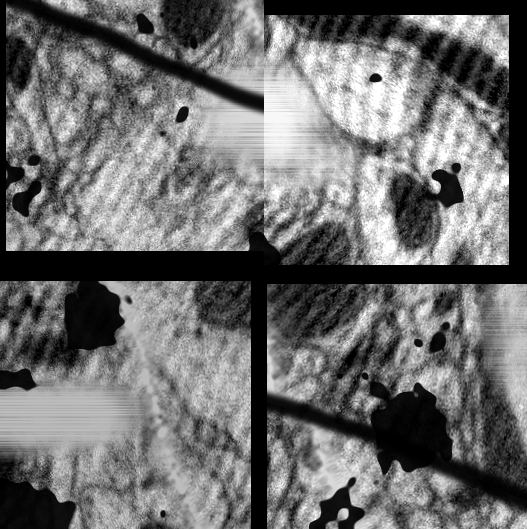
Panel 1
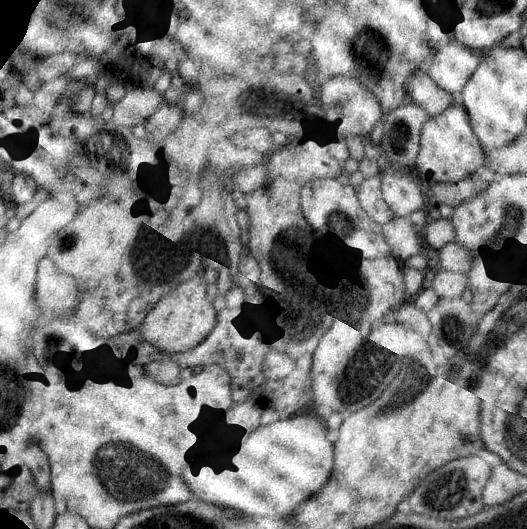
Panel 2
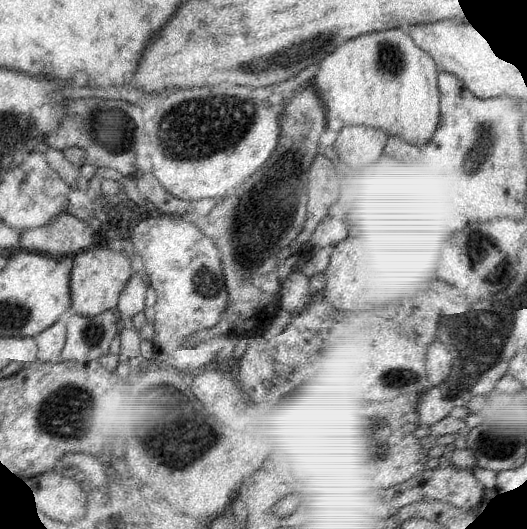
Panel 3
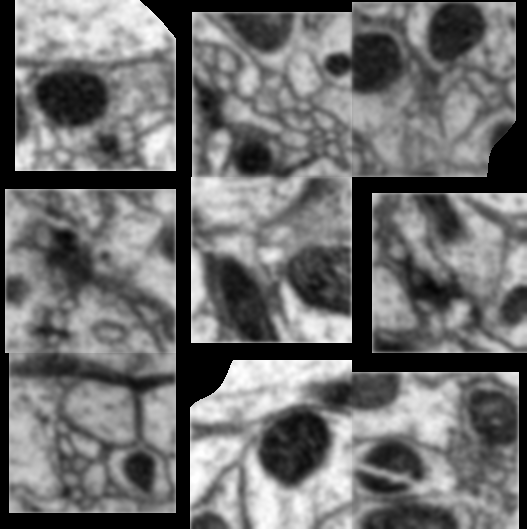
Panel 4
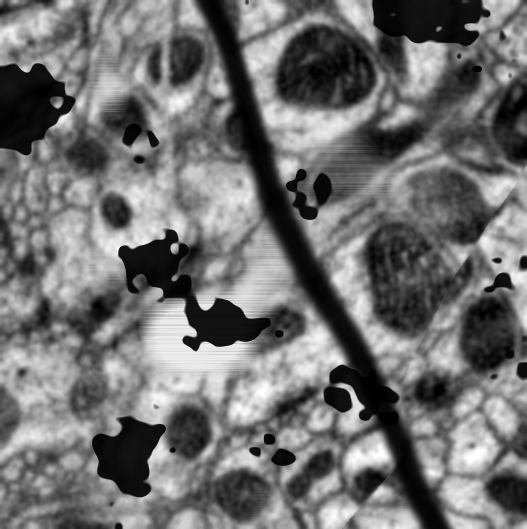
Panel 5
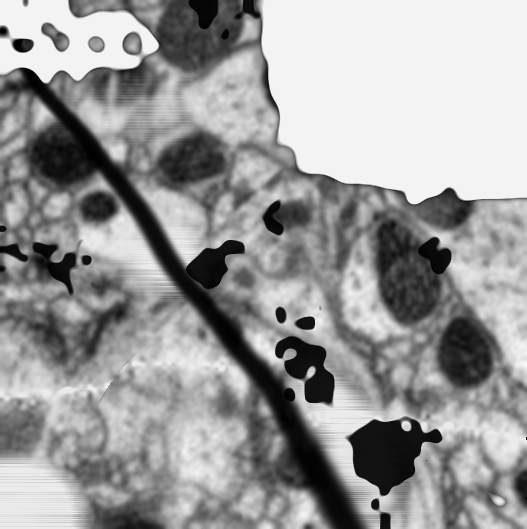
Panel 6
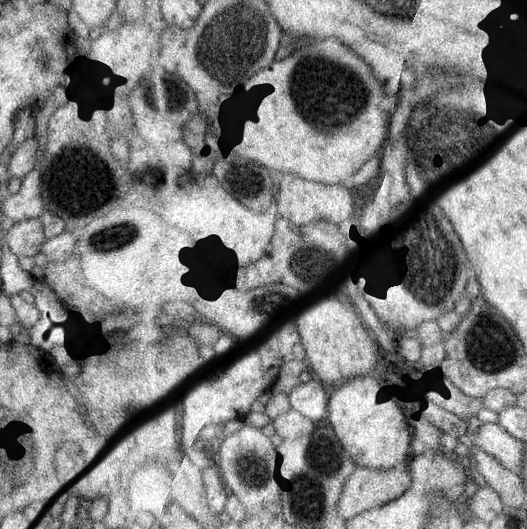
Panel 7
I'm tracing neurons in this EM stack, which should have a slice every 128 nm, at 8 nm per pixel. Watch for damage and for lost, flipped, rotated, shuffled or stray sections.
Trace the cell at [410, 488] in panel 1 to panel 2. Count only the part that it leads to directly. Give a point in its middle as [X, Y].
[523, 157]

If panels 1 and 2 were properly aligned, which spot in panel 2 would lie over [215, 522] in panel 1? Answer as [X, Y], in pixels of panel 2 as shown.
[212, 316]

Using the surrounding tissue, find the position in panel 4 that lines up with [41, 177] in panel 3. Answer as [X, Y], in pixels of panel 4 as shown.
[150, 145]

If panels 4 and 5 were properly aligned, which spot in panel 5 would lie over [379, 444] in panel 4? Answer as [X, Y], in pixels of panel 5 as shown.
[193, 44]

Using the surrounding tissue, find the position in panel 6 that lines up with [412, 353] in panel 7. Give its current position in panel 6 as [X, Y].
[392, 380]

